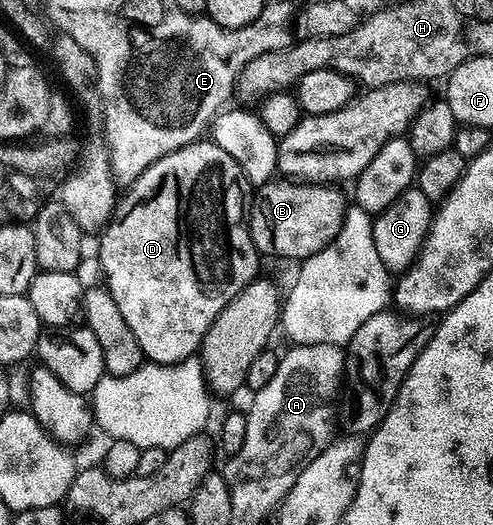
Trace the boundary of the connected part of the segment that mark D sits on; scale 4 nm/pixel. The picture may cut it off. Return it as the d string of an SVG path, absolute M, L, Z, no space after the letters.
M199 140L190 142L184 148L156 160L156 164L152 164L144 172L140 172L140 176L135 182L125 187L123 194L126 195L123 198L121 195L115 201L112 217L101 231L100 237L102 239L98 242L96 256L102 265L102 277L106 289L112 292L112 300L116 300L121 314L124 315L124 321L128 323L128 328L132 328L136 340L140 340L142 353L149 361L159 362L159 364L172 364L173 362L183 362L186 358L195 357L202 349L202 341L212 324L212 320L216 320L216 316L220 316L222 309L253 278L259 277L258 261L260 261L260 255L258 249L252 244L250 228L247 219L244 217L242 186L244 187L242 170L236 164L236 160L232 160L232 156L228 156L228 152L224 152L214 141Z

